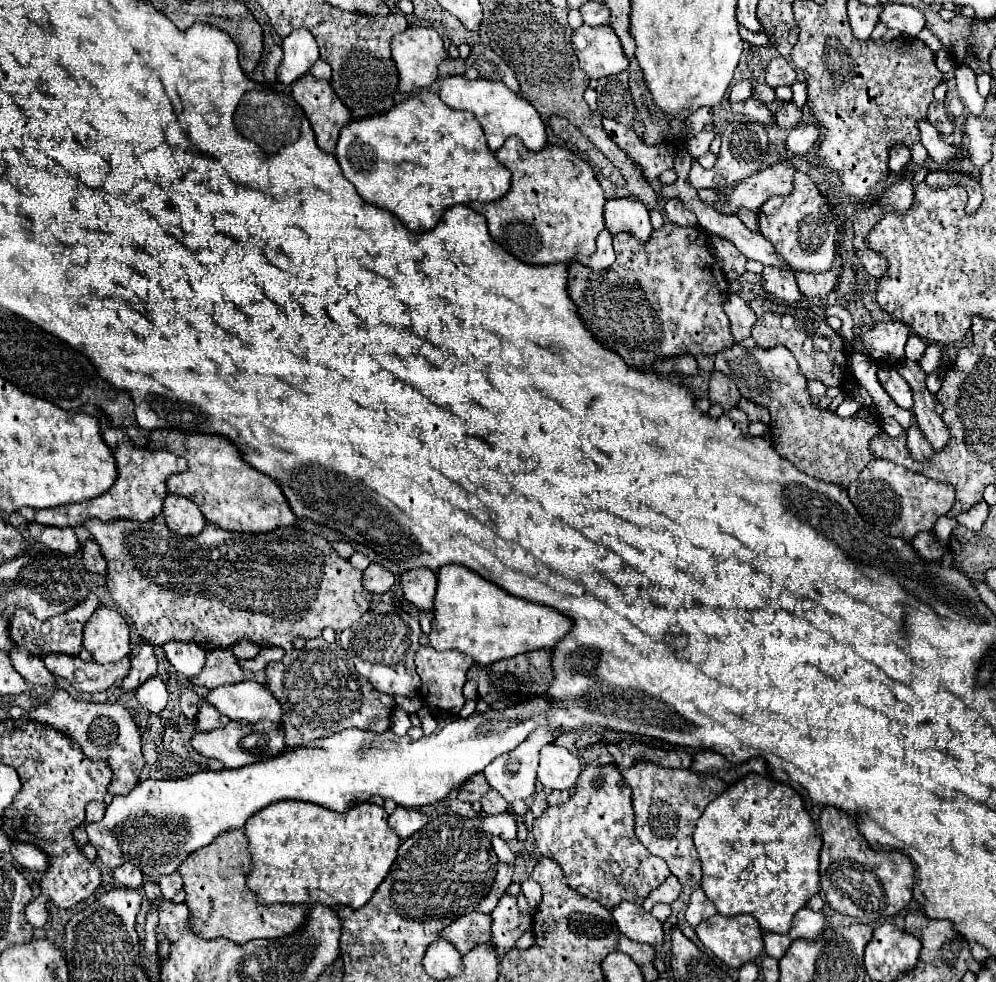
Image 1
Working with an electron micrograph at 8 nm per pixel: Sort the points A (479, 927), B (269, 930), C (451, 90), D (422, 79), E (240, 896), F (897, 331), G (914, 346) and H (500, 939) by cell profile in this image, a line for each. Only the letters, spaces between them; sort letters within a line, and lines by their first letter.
A
B E
C
D
F
G
H

